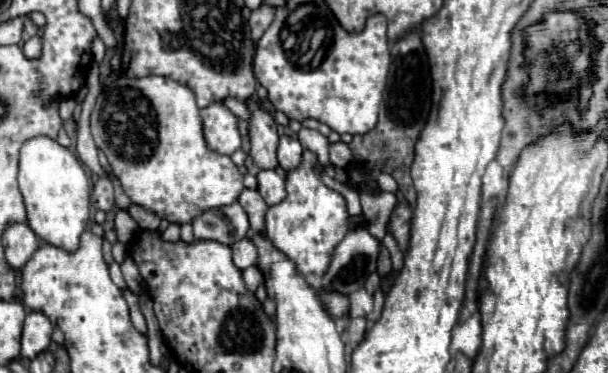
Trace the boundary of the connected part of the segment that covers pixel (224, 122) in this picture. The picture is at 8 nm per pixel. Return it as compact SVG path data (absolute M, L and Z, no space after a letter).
M213 102L203 108L201 118L205 138L211 150L219 150L221 154L233 154L241 148L239 118L223 102Z

